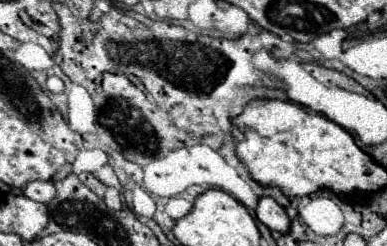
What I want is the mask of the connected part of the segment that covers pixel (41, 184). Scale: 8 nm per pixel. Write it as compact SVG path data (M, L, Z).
M31 181L25 185L23 193L33 199L33 201L39 201L39 203L49 203L57 191L55 191L55 185L53 181Z

